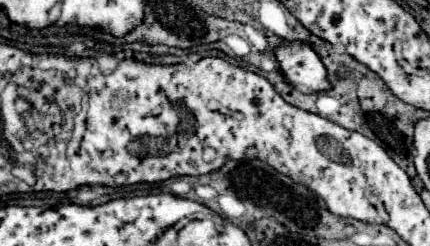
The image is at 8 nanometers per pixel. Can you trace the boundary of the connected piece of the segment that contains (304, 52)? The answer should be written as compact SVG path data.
M296 43L294 47L280 47L276 49L276 59L288 83L294 87L302 87L310 93L318 93L330 89L326 67L322 65L320 57L314 53L310 45Z

